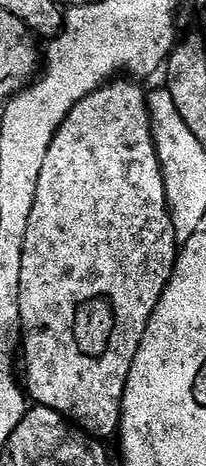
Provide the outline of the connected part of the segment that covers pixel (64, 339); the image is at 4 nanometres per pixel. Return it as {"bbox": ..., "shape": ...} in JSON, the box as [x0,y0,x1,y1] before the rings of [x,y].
{"bbox":[19,79,179,439],"shape":[[[113,79],[84,97],[67,115],[59,127],[47,159],[43,159],[43,171],[39,171],[39,183],[35,191],[35,207],[31,207],[31,223],[27,223],[27,239],[23,243],[23,271],[19,291],[21,312],[21,340],[23,342],[23,385],[33,405],[42,405],[55,411],[72,423],[82,433],[94,439],[116,438],[121,428],[121,404],[127,387],[127,375],[131,375],[131,363],[135,363],[135,351],[147,331],[147,323],[167,287],[177,262],[179,242],[175,239],[173,224],[169,218],[169,204],[165,198],[165,184],[153,132],[149,122],[149,102],[146,90],[132,80]]]}

